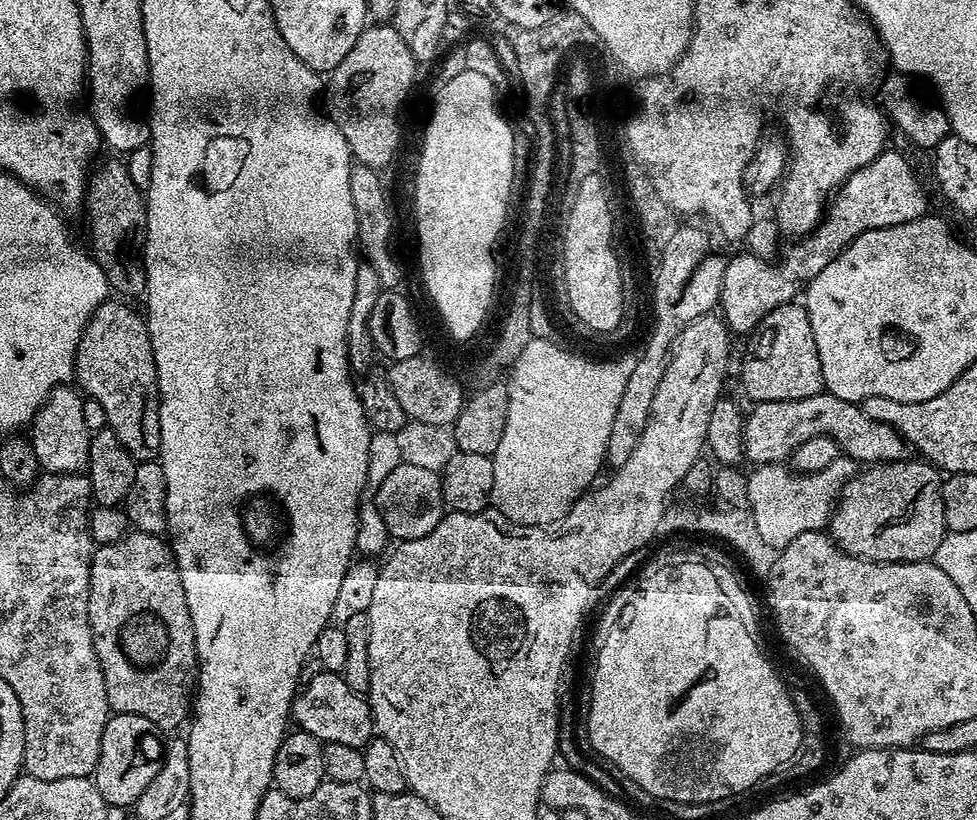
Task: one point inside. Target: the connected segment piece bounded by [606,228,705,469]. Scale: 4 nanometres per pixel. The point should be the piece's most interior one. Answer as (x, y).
(681, 260)

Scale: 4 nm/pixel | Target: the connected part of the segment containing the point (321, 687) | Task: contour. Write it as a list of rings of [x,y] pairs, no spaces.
[[[317,671],[317,676],[312,676],[297,691],[295,698],[292,700],[291,719],[294,721],[295,727],[299,731],[310,734],[314,738],[318,738],[324,744],[341,744],[342,746],[354,746],[363,749],[364,745],[374,736],[374,725],[372,722],[371,707],[361,693],[350,690],[350,686],[346,686],[343,675],[338,672]]]

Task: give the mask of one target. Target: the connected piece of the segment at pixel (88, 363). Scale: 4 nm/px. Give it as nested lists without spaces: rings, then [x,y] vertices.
[[[109,298],[100,304],[84,327],[84,332],[80,335],[80,344],[76,348],[74,380],[79,391],[87,399],[102,402],[102,410],[106,410],[108,427],[114,434],[118,434],[118,442],[126,446],[133,460],[156,460],[160,454],[160,391],[156,381],[156,363],[148,326],[141,313],[139,316],[134,309],[119,304],[124,302],[115,299]]]

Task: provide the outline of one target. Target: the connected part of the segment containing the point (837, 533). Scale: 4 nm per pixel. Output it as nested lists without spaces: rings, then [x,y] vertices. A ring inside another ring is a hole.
[[[909,458],[893,464],[873,464],[865,467],[844,483],[840,498],[832,509],[830,535],[843,552],[863,560],[883,564],[932,560],[946,535],[942,510],[943,485],[940,469],[923,458]]]

